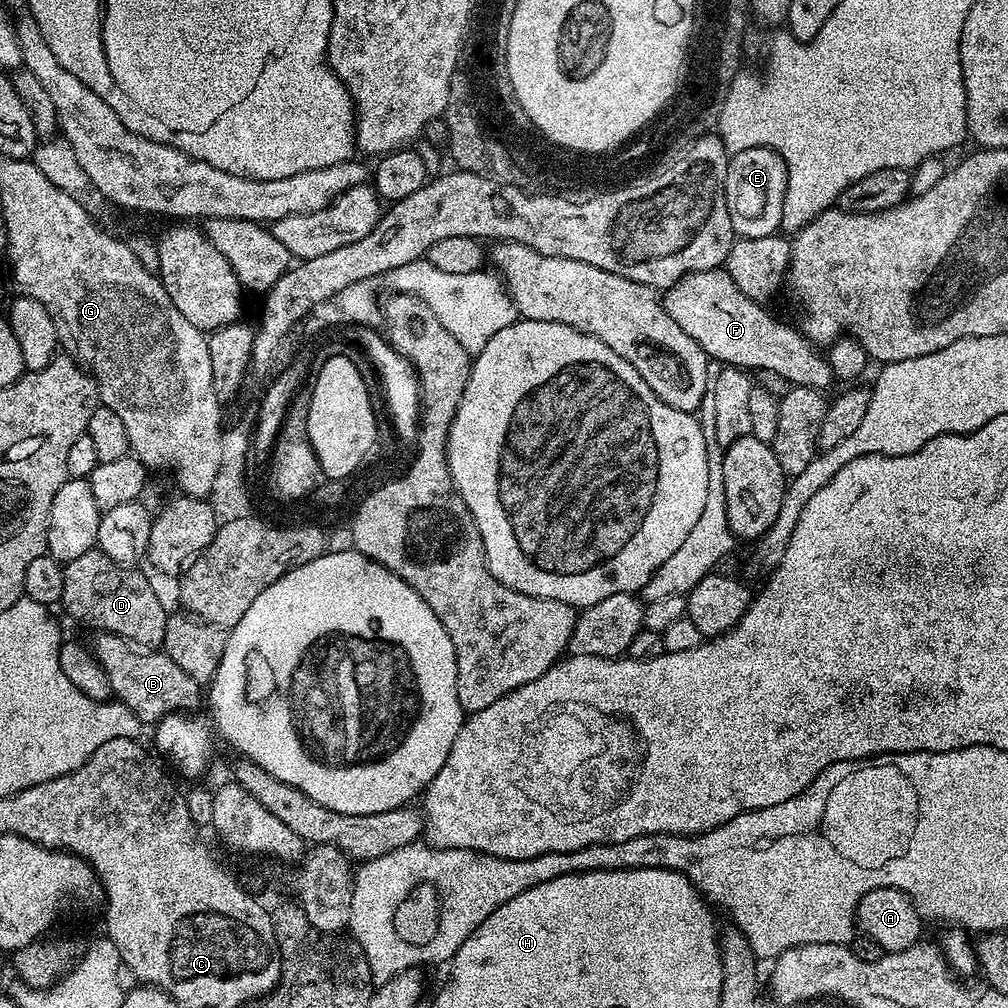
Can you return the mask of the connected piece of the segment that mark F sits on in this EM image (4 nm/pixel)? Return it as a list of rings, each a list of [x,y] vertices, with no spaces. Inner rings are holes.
[[[711,268],[701,272],[686,274],[679,282],[667,289],[662,296],[666,314],[702,346],[702,350],[713,361],[721,360],[719,363],[733,368],[745,370],[778,370],[782,378],[786,378],[797,388],[814,388],[817,390],[828,390],[834,384],[832,370],[828,365],[825,353],[819,347],[813,345],[812,341],[804,337],[803,332],[775,320],[767,311],[765,305],[754,302],[734,286],[734,278],[723,268]]]

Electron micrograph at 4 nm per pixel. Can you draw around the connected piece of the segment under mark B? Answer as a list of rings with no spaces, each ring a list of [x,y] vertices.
[[[96,632],[94,638],[96,641],[91,641],[90,647],[102,670],[106,670],[106,676],[110,678],[112,696],[119,703],[125,704],[145,725],[155,725],[167,716],[191,713],[191,708],[199,706],[202,686],[197,680],[190,678],[190,674],[186,674],[182,666],[177,666],[163,650],[137,650],[131,640],[109,632]]]

